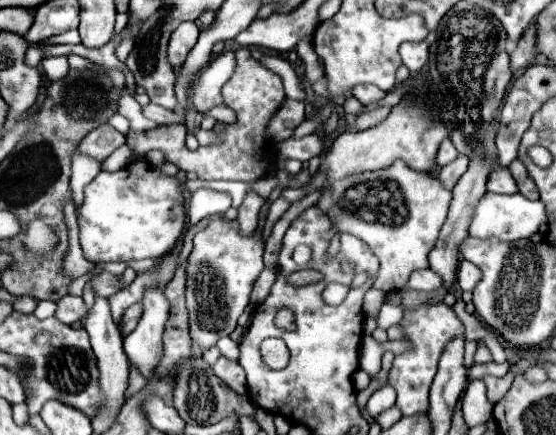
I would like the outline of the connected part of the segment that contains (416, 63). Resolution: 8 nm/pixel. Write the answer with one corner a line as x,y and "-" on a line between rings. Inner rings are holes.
424,41
402,43
400,57
402,57
402,63
410,69
410,73
418,73
428,61
428,45

